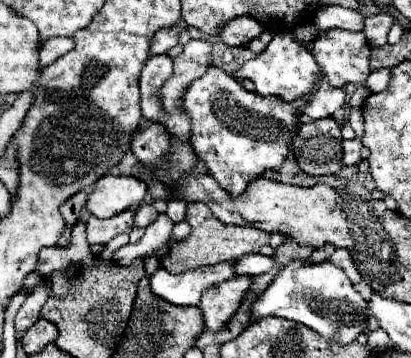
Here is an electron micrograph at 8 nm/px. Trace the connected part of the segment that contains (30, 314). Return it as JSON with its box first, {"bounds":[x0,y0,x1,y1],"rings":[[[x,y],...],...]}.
{"bounds":[16,279,50,335],"rings":[[[44,279],[30,295],[28,299],[22,303],[22,307],[18,309],[16,313],[16,331],[18,335],[22,335],[28,327],[32,327],[38,319],[40,319],[40,309],[44,305],[44,301],[48,299],[50,295],[50,283]]]}

